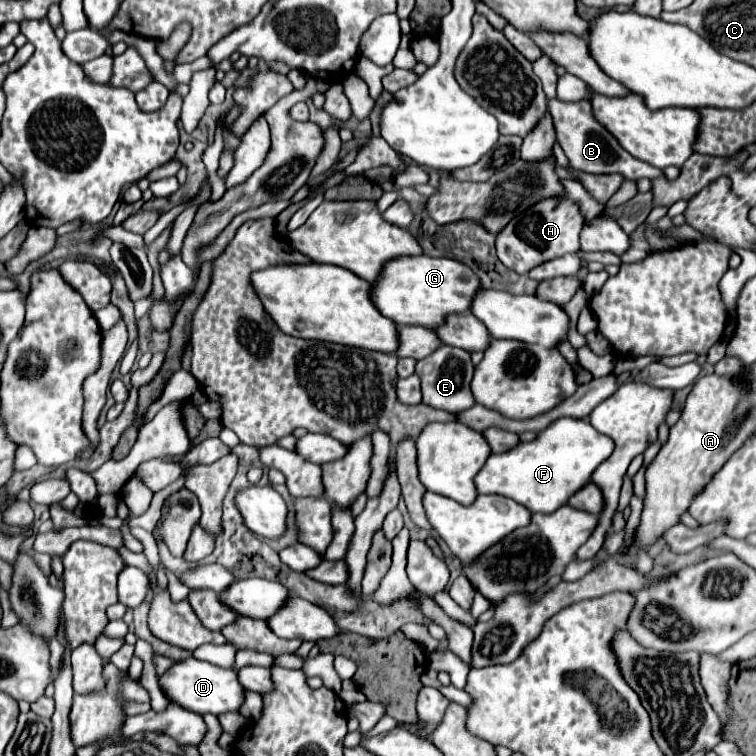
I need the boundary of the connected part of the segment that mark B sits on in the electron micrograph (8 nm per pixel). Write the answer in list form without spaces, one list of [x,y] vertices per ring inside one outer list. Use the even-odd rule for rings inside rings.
[[[552,98],[548,102],[548,110],[554,118],[558,144],[564,150],[564,154],[574,170],[586,172],[586,174],[622,174],[624,178],[630,178],[630,180],[638,180],[638,178],[652,180],[656,176],[662,176],[660,168],[652,168],[652,164],[644,164],[642,160],[628,156],[628,152],[624,152],[624,148],[620,148],[620,144],[616,144],[614,136],[604,132],[604,128],[600,128],[600,124],[596,124],[596,120],[592,120],[592,108],[590,108],[588,100],[562,102],[562,100]]]

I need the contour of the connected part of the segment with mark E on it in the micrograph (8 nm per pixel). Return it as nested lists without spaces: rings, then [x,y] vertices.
[[[440,344],[436,352],[416,362],[416,374],[420,376],[420,382],[422,382],[422,402],[432,408],[448,410],[454,414],[462,412],[464,408],[470,408],[470,404],[474,402],[470,392],[472,372],[474,372],[474,366],[470,360],[470,352],[462,348],[452,348],[448,344]]]

